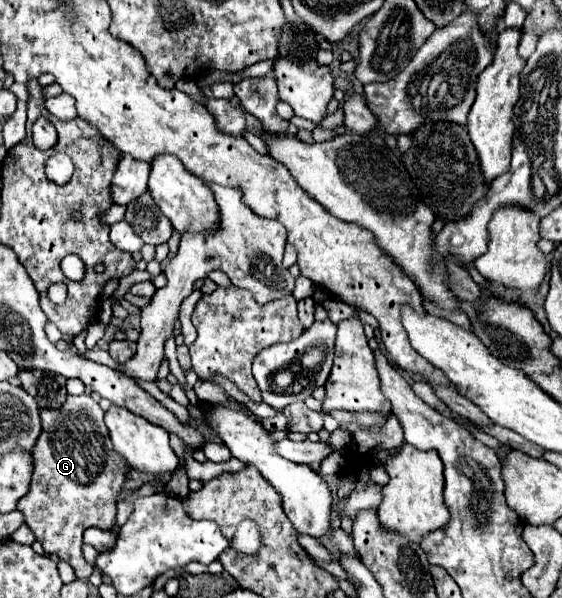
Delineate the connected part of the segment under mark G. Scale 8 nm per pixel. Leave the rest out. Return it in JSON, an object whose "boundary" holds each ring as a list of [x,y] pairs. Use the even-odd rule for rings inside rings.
{"boundary":[[[69,396],[59,410],[41,410],[43,432],[33,450],[33,478],[29,492],[19,500],[17,510],[25,514],[25,524],[33,530],[37,542],[47,554],[57,554],[63,562],[71,564],[79,580],[87,580],[93,574],[94,566],[85,562],[81,554],[83,532],[91,526],[101,530],[111,530],[115,524],[115,496],[121,492],[125,482],[125,460],[113,452],[107,426],[103,422],[101,406],[89,396]],[[83,420],[99,420],[101,424],[79,424]]]}

